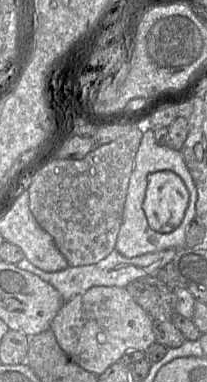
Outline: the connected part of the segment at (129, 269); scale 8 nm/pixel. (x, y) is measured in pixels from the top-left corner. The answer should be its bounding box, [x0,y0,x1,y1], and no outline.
[16,248,178,303]

